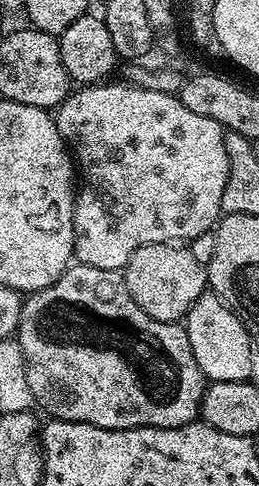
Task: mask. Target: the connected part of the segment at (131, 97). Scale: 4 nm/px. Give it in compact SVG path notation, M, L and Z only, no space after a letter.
M108 80L106 83L96 83L76 88L67 94L62 105L58 106L54 114L55 125L59 129L63 142L77 166L81 184L77 189L75 198L75 255L74 260L80 265L89 267L101 267L102 269L122 270L129 263L133 251L137 251L146 245L153 243L191 243L194 237L202 233L210 234L214 230L223 208L221 207L221 195L225 189L225 183L229 179L229 155L225 155L225 130L217 119L209 119L205 115L197 115L181 103L174 93L162 93L152 89L142 89L140 85L124 83L122 80Z

